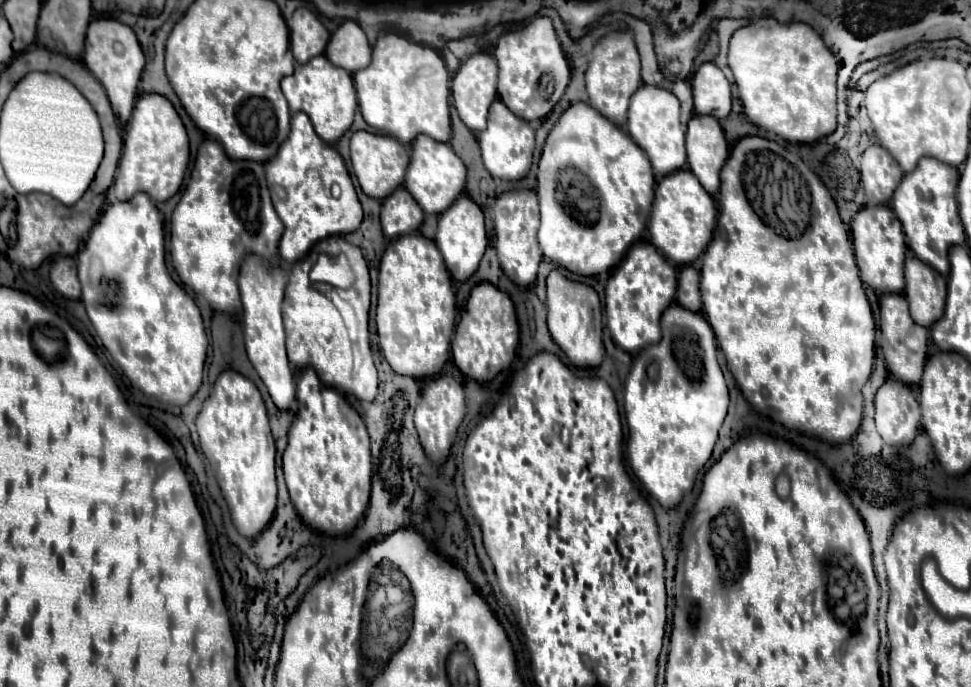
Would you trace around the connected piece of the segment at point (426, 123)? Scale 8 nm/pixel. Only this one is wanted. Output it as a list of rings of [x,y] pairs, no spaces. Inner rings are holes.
[[[383,34],[377,38],[373,46],[373,62],[367,68],[361,68],[353,74],[357,102],[361,114],[369,126],[375,130],[397,138],[403,144],[415,140],[417,134],[427,134],[439,142],[447,142],[451,138],[451,120],[449,120],[449,70],[445,60],[429,46],[411,42],[397,34]]]

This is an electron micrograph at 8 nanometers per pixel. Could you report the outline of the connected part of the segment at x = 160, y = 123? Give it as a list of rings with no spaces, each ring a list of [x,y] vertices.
[[[143,92],[135,102],[131,120],[123,134],[123,156],[115,178],[117,200],[131,200],[137,192],[147,192],[155,202],[171,198],[185,176],[189,162],[189,140],[181,116],[177,114],[171,100],[163,94]]]

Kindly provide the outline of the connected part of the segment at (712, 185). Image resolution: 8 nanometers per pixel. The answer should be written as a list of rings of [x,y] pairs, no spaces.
[[[695,114],[687,124],[687,162],[709,194],[719,190],[719,172],[727,160],[729,146],[715,116]]]

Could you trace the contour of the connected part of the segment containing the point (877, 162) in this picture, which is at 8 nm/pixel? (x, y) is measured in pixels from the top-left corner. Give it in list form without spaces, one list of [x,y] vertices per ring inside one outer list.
[[[873,144],[863,152],[859,172],[869,204],[887,204],[903,178],[901,166],[879,144]]]

